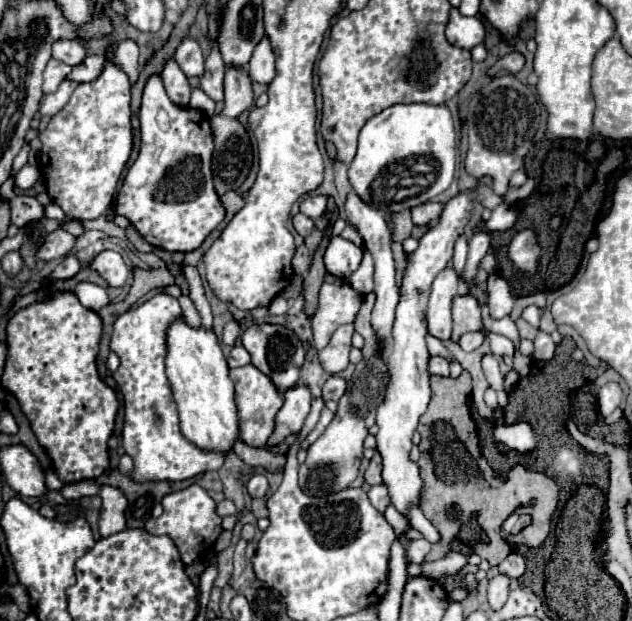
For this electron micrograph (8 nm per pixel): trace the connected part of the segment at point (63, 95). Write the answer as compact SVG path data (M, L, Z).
M63 80L61 86L57 88L57 92L45 94L43 100L41 100L41 108L39 108L41 120L43 120L43 122L49 122L49 120L69 102L69 98L71 98L71 94L73 94L75 88L77 88L77 82Z

